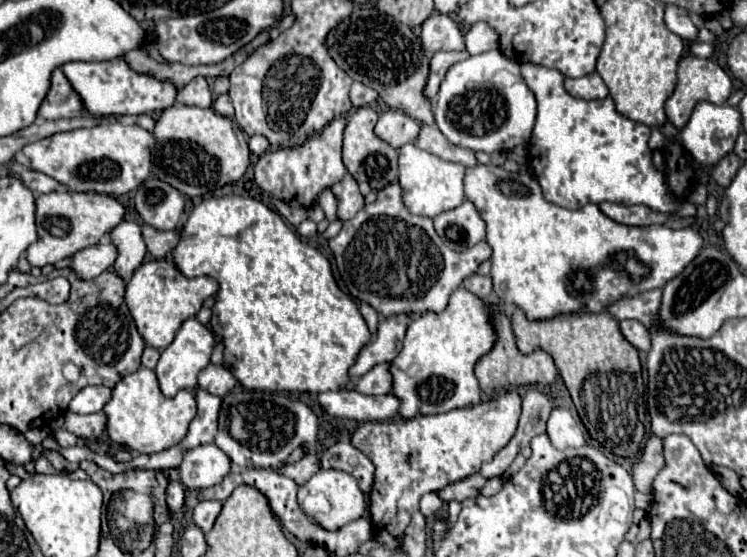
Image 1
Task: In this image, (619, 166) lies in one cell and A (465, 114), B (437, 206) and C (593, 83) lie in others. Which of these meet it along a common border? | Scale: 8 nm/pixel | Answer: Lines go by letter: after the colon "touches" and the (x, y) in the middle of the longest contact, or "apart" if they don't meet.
A: touches (535, 100)
B: apart
C: touches (579, 97)

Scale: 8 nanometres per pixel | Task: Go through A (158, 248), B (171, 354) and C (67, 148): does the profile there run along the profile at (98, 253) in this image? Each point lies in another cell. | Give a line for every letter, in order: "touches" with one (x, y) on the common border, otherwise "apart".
A: apart
B: apart
C: apart

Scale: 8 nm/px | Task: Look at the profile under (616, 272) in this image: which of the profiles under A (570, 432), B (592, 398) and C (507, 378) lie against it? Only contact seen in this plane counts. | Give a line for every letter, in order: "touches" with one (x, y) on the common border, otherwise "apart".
A: apart
B: touches (556, 315)
C: touches (501, 301)

